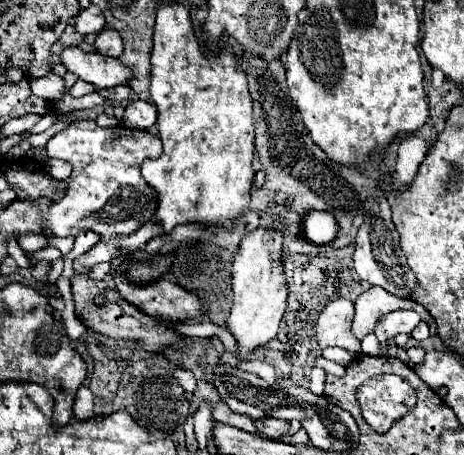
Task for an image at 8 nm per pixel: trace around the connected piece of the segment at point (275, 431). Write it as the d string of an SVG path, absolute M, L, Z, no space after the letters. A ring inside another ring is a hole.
M273 417L255 421L255 427L257 427L259 433L263 433L263 435L269 437L269 439L281 439L281 437L289 431L289 423L287 423L287 421L283 421L283 419L273 419Z

